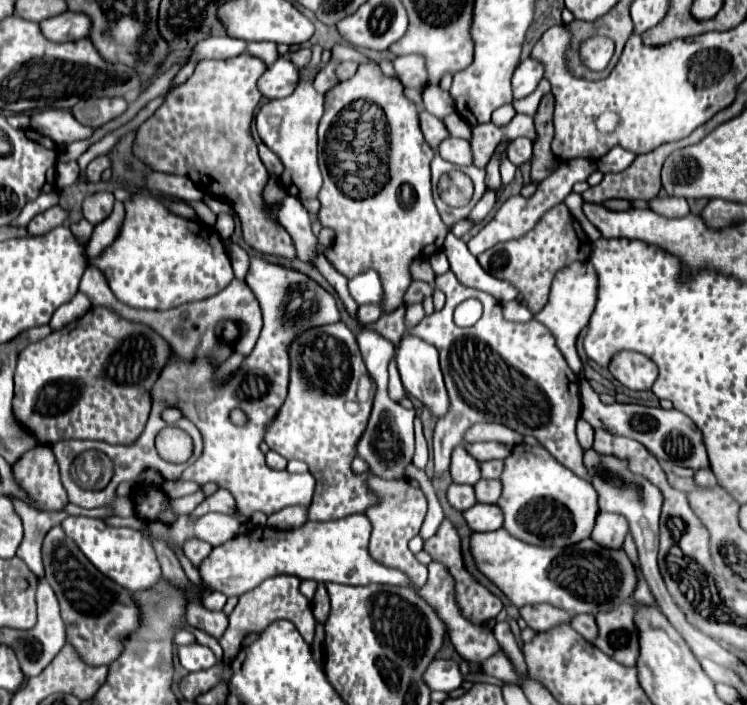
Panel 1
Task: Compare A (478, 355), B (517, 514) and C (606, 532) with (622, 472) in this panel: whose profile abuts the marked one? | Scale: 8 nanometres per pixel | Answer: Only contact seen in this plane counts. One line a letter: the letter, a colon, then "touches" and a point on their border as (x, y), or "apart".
A: touches (584, 466)
B: touches (597, 494)
C: touches (621, 515)

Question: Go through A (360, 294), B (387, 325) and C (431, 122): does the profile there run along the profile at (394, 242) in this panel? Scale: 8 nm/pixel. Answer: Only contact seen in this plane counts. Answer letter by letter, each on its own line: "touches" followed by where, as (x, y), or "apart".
A: touches (380, 281)
B: touches (393, 308)
C: touches (423, 134)

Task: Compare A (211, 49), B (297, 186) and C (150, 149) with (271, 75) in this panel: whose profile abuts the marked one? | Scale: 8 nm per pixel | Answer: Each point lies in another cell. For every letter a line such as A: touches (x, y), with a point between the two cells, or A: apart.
A: apart
B: touches (286, 95)
C: touches (257, 82)

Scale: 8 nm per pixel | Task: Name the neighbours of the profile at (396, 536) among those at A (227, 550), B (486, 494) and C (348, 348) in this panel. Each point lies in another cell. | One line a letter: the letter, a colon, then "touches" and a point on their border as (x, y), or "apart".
A: touches (380, 561)
B: apart
C: touches (374, 492)

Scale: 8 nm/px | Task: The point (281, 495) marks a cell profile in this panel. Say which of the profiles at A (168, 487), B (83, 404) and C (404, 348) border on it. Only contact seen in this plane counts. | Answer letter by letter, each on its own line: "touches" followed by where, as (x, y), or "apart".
A: touches (192, 481)
B: touches (159, 378)
C: apart

